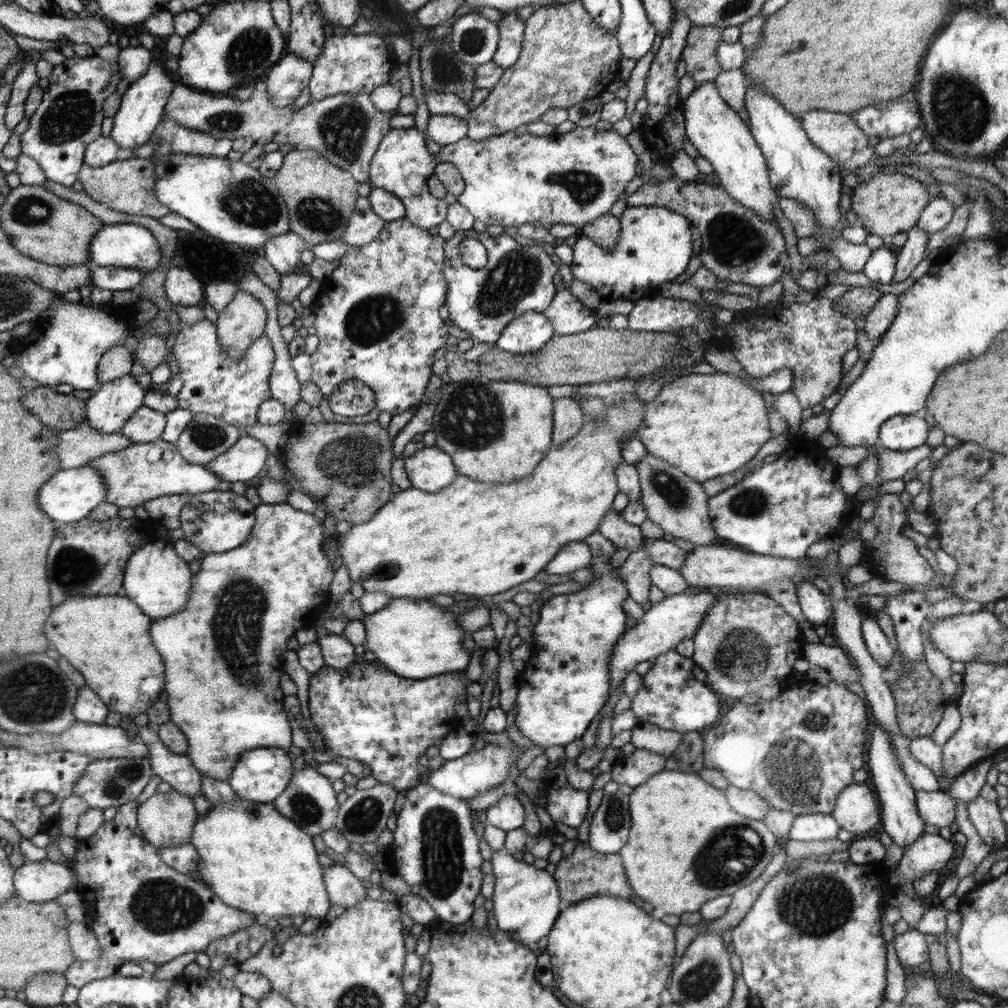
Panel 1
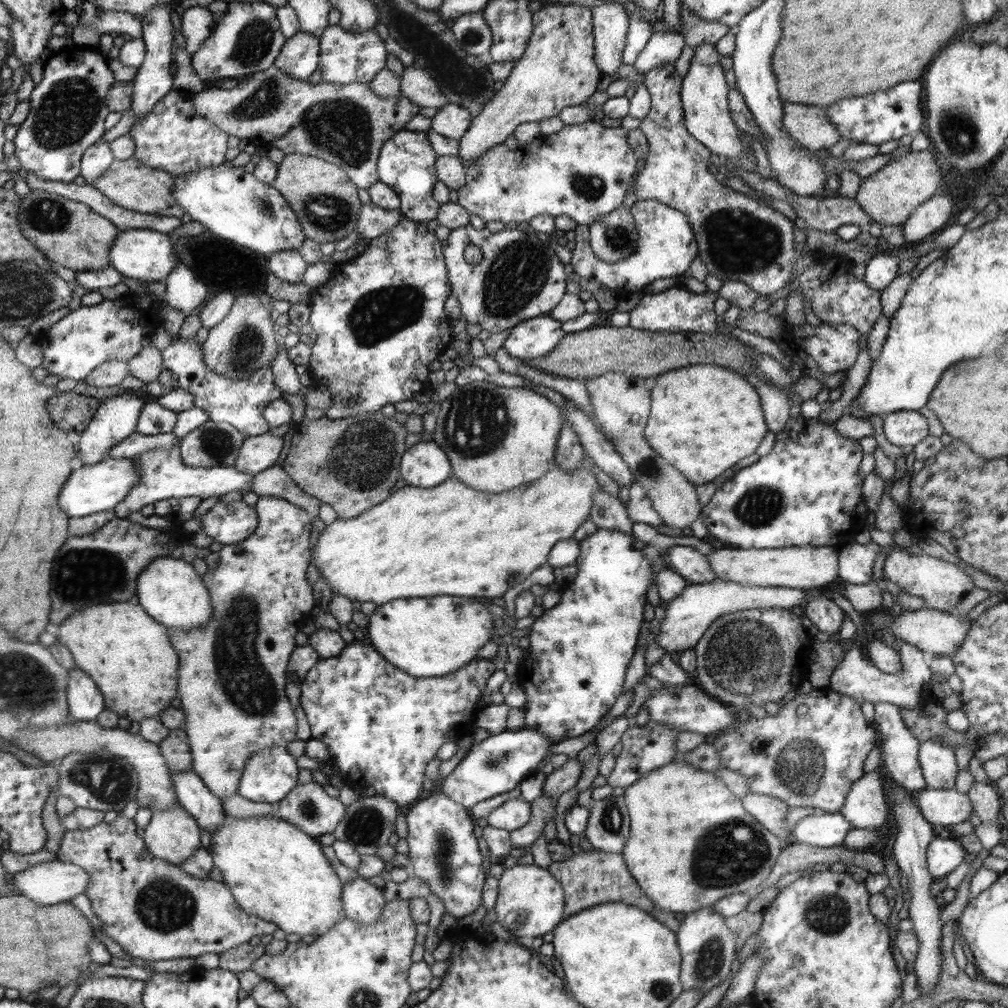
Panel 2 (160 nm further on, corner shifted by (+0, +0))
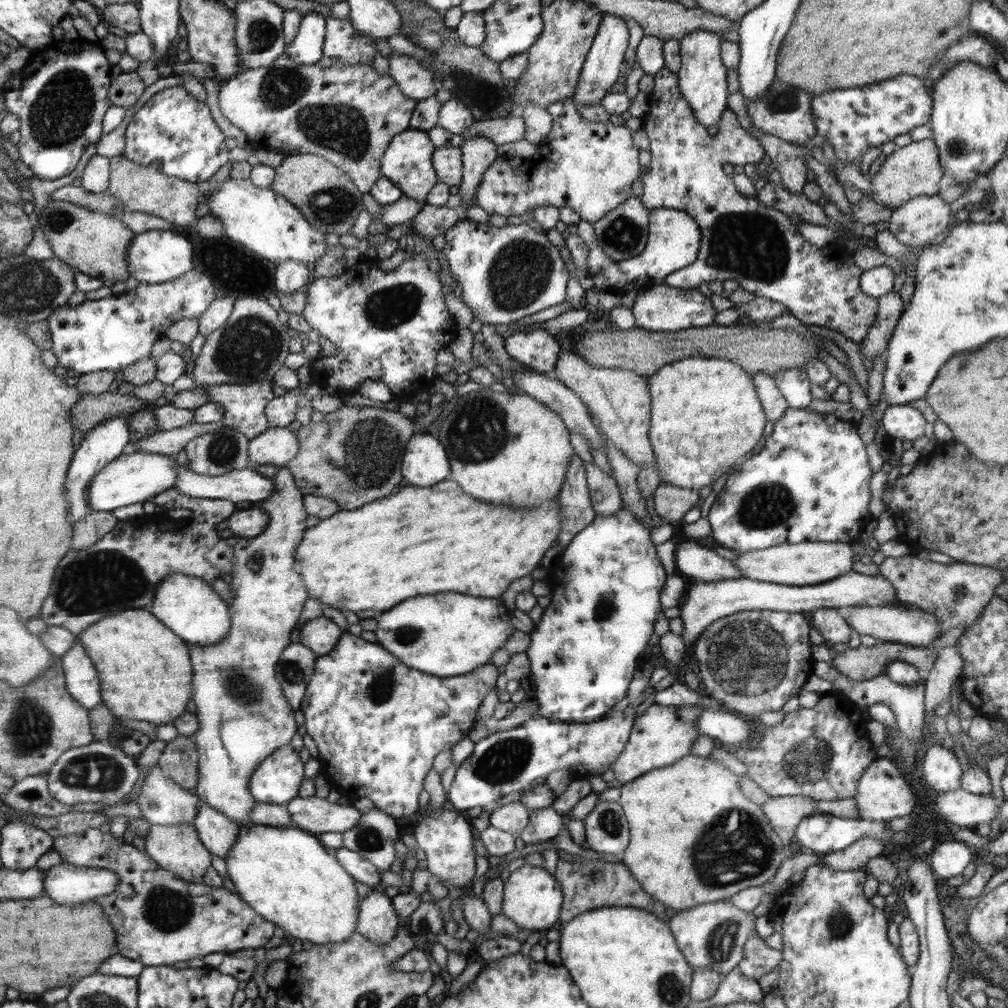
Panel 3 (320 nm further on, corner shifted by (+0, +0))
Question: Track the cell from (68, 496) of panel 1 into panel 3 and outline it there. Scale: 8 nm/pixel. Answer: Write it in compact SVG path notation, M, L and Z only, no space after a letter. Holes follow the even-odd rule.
M142 451L124 452L118 459L108 463L91 480L87 488L87 499L92 510L110 512L152 500L161 492L170 491L176 484L176 456Z

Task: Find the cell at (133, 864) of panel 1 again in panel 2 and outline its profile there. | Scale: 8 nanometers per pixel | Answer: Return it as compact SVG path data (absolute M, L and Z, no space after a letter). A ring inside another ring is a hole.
M121 811L118 813L117 819L111 823L105 823L102 821L100 824L96 824L91 829L85 831L66 831L62 834L60 850L58 850L56 857L58 861L64 863L74 863L81 866L84 871L87 872L91 878L87 889L85 890L86 896L91 900L92 910L94 914L102 920L104 923L104 929L102 934L108 936L108 940L115 940L120 944L126 954L130 954L132 958L142 958L142 960L174 960L174 958L195 958L202 954L220 954L226 952L228 949L238 947L239 944L248 943L250 938L254 936L262 936L262 934L275 934L279 935L279 928L276 924L264 920L262 917L254 916L252 913L248 913L245 909L240 908L238 901L235 899L231 889L227 884L218 882L213 879L198 880L193 876L190 876L185 870L182 870L180 866L173 865L171 862L160 860L158 857L154 857L151 854L151 850L147 848L147 843L140 838L136 833L136 823L134 819L127 819L121 816Z

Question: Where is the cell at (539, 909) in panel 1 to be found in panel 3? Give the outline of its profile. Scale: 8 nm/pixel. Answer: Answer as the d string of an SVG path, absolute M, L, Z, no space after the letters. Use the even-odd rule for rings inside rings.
M524 865L510 873L503 886L502 914L513 920L518 928L534 929L542 933L548 932L556 922L562 908L563 887L558 878L550 874L544 867Z

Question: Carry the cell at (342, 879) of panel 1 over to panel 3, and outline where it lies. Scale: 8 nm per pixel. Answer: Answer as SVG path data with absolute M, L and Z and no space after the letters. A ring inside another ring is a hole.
M375 889L359 900L358 933L376 944L392 942L399 927L399 918L392 898Z

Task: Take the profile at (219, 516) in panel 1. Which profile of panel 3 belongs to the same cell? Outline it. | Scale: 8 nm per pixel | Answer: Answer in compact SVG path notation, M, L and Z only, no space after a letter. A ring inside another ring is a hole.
M252 505L236 510L226 521L230 522L228 528L236 537L254 538L266 530L271 517L263 509Z

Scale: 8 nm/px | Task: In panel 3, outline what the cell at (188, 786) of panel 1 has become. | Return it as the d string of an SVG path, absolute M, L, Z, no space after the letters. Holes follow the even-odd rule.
M203 800L199 801L199 814L195 816L193 827L199 833L203 844L214 856L226 859L237 841L241 829L227 816L210 808Z

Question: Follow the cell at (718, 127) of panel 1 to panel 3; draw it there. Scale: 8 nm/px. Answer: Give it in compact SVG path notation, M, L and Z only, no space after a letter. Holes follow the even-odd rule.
M698 30L679 40L681 67L677 72L679 89L688 104L692 107L694 116L708 129L716 134L717 122L724 109L728 109L728 87L726 82L727 68L721 59L720 35Z

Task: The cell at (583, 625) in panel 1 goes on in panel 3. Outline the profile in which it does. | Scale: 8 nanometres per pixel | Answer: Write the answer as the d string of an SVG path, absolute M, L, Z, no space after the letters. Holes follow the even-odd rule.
M624 508L618 510L614 516L597 515L594 518L594 522L584 527L567 544L562 556L559 556L557 562L552 562L547 567L549 578L554 578L554 582L558 582L558 580L560 582L556 586L551 587L551 601L543 609L543 615L540 621L535 623L534 628L529 633L531 641L526 649L526 656L530 660L530 672L527 678L534 680L535 688L533 689L532 698L536 699L539 704L536 715L566 724L592 724L592 722L604 718L617 702L620 702L620 700L626 697L626 692L628 692L628 686L632 682L634 672L640 668L643 662L643 652L646 650L646 646L648 646L648 640L654 634L654 622L656 622L658 614L663 609L660 602L660 593L666 582L667 575L664 567L662 567L662 562L658 559L656 545L650 539L650 531L651 529L646 528L644 524L638 522Z

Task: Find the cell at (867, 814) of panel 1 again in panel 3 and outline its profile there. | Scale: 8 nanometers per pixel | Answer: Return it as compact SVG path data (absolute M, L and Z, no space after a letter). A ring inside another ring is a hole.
M877 758L858 781L856 795L853 797L862 819L887 822L890 819L909 816L914 810L916 800L907 777L894 760Z

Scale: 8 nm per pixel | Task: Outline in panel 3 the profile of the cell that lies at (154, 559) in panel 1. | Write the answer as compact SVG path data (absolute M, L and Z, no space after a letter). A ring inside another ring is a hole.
M181 572L161 580L148 610L163 621L169 629L172 629L176 636L184 638L189 644L210 646L211 644L219 643L231 631L230 605L214 591L210 583L200 577L188 576Z

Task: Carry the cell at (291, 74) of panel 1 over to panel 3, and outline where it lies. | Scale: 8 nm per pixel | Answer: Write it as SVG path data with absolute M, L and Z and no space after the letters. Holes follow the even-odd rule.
M320 13L303 15L298 33L286 53L299 63L318 63L323 55L323 43L326 42L326 27L327 17Z

